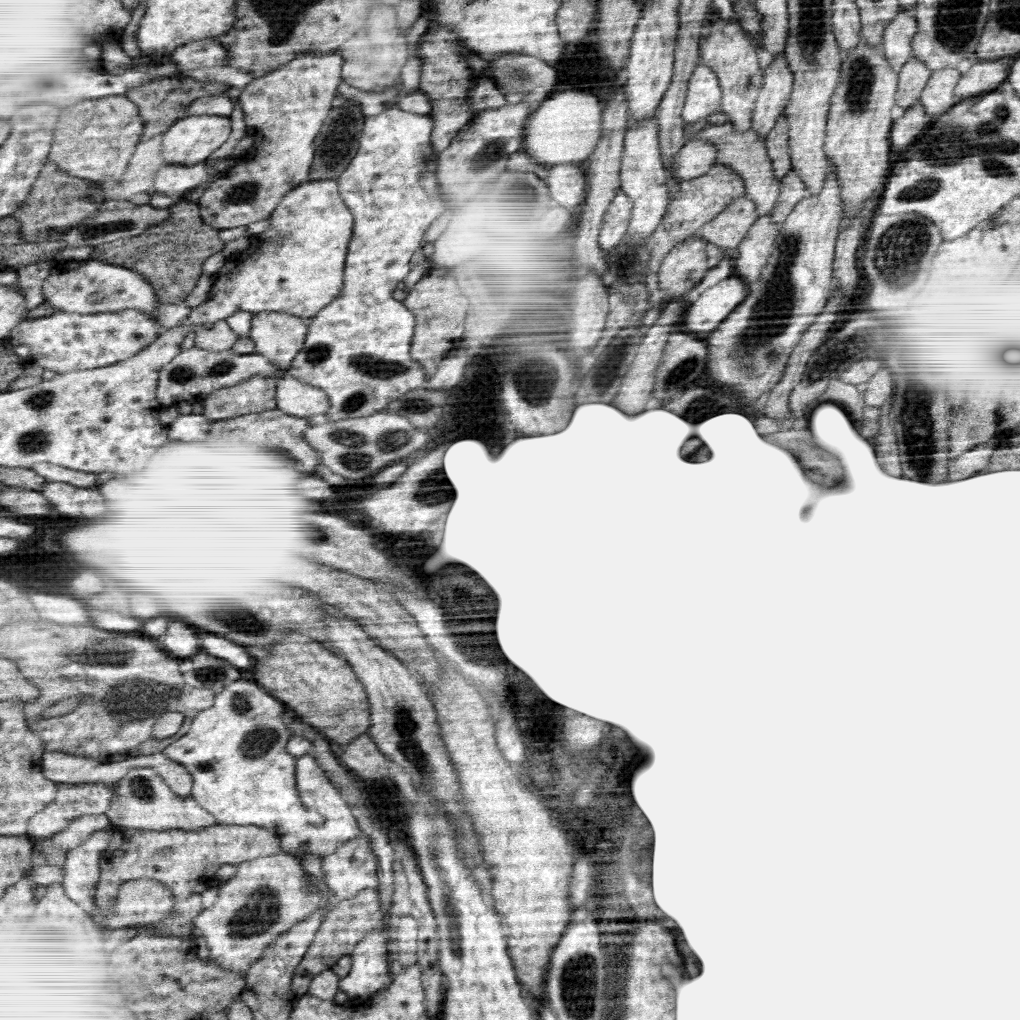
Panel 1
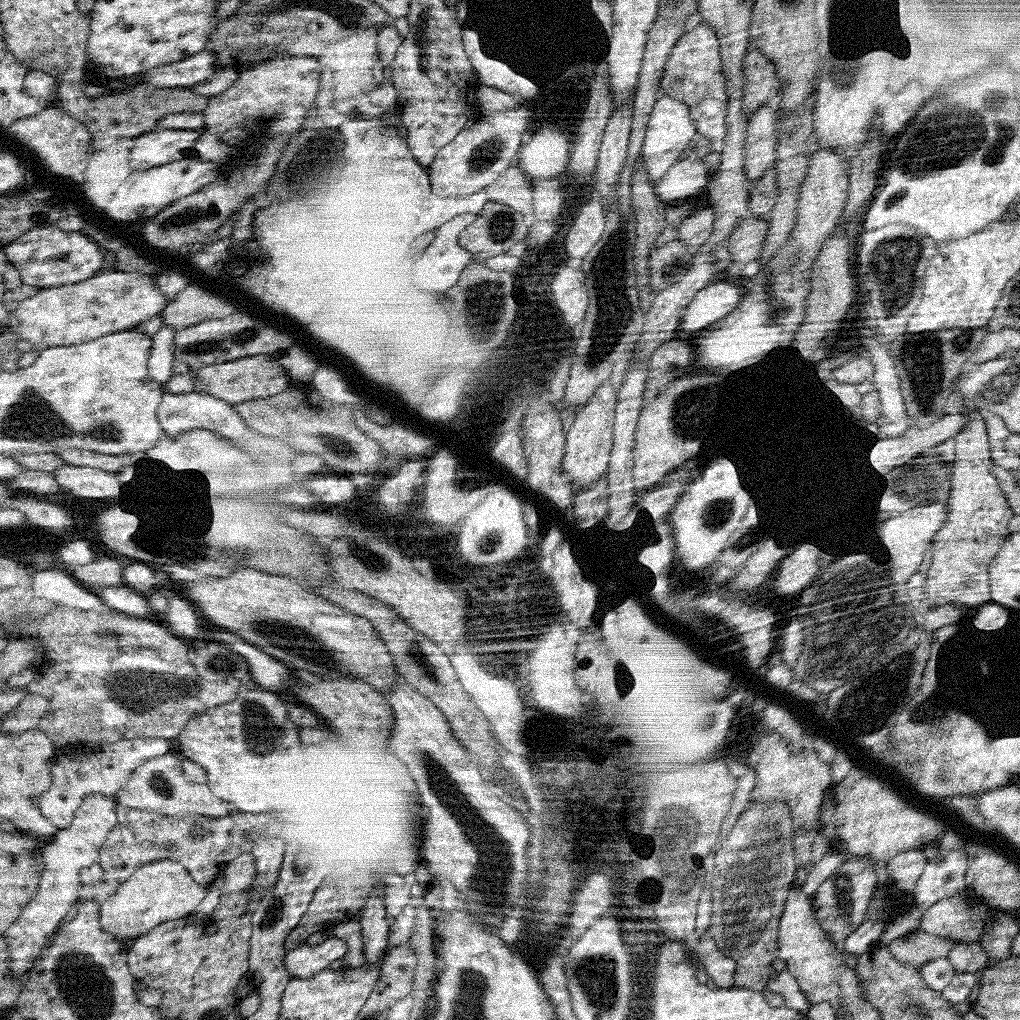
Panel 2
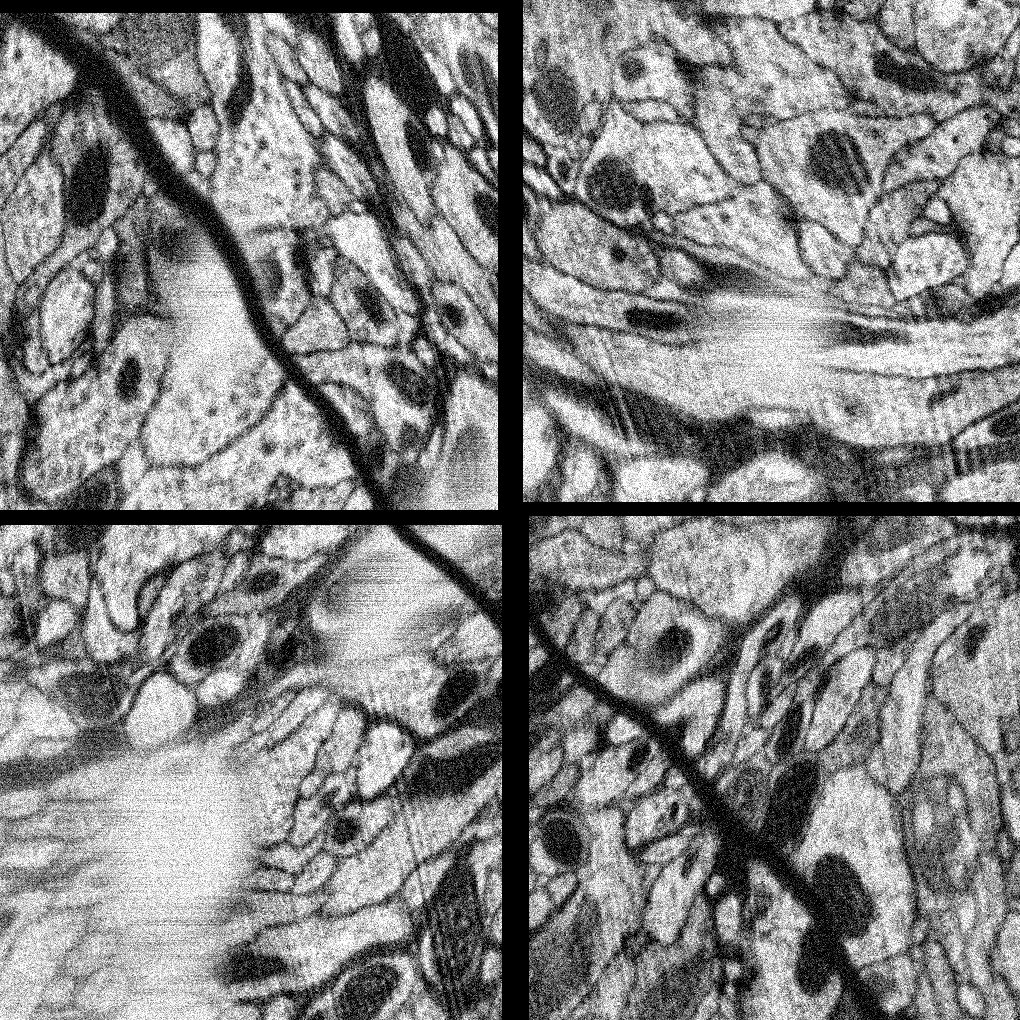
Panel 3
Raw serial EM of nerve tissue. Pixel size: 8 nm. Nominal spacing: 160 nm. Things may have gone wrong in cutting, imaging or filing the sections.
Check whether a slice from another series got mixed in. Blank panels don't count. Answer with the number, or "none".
none

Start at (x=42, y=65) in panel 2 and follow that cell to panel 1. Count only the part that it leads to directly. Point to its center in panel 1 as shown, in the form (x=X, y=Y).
(x=93, y=6)

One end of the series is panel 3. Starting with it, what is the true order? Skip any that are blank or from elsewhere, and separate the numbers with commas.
3, 1, 2

